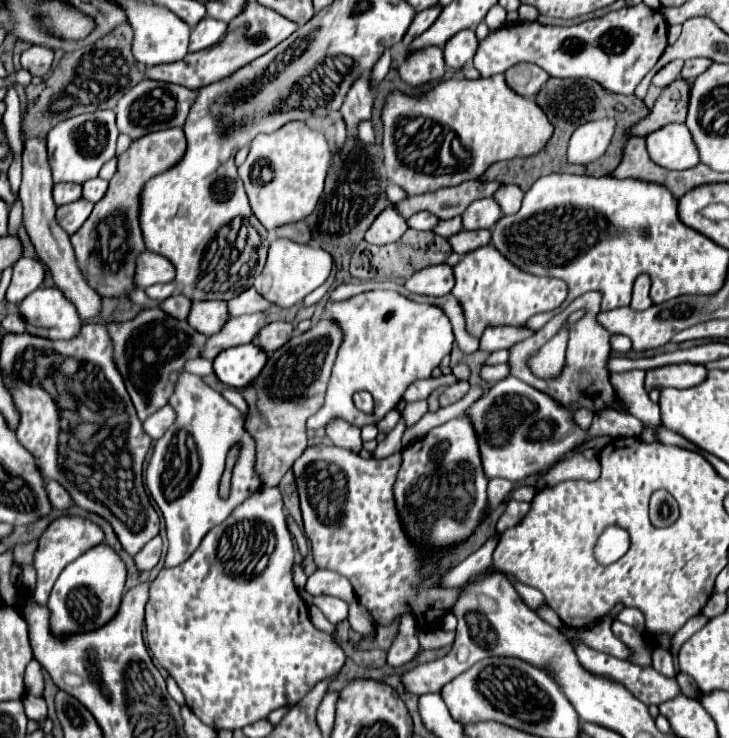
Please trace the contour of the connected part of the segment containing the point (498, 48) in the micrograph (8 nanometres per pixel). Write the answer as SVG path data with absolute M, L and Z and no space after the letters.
M644 3L610 11L602 17L594 17L570 27L540 25L538 21L512 23L490 31L488 37L480 41L474 67L482 77L490 77L504 73L520 61L528 61L542 67L550 77L594 79L612 93L632 95L640 79L664 53L666 31L668 23L664 17Z

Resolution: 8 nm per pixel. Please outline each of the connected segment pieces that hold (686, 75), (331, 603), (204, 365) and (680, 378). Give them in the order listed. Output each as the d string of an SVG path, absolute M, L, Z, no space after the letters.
M688 59L686 63L684 63L684 67L682 67L682 73L680 73L680 77L682 79L692 79L692 77L698 77L700 73L704 73L704 69L708 69L708 65L710 65L712 61L708 61L708 59Z
M302 591L302 597L308 605L318 605L330 623L340 623L348 617L348 603L338 597L312 597Z
M190 359L184 365L184 371L194 373L198 377L206 377L212 373L212 361L204 361L204 359Z
M680 363L680 365L664 365L658 369L646 371L646 389L652 387L678 387L688 389L704 381L706 377L704 365L692 365L692 363Z

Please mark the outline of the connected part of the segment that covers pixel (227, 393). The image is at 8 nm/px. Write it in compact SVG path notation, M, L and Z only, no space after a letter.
M224 389L224 391L222 391L222 397L224 397L228 403L232 403L234 407L238 407L244 416L248 414L248 407L246 407L242 395L240 395L236 389Z

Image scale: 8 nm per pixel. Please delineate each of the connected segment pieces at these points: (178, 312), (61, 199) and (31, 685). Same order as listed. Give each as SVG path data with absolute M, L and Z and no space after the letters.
M174 293L172 297L168 297L166 301L160 303L160 309L164 309L164 313L168 313L170 317L176 317L182 321L182 319L186 319L190 305L192 305L192 301L188 297L184 297L182 293Z
M56 183L54 185L54 201L56 205L66 205L78 201L82 197L82 185L78 183Z
M36 659L30 661L28 669L26 669L26 693L34 693L34 689L38 689L42 695L42 689L44 689L44 679L42 679L42 671L40 671L40 663Z

